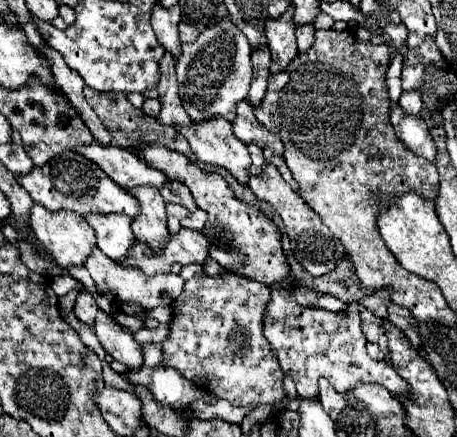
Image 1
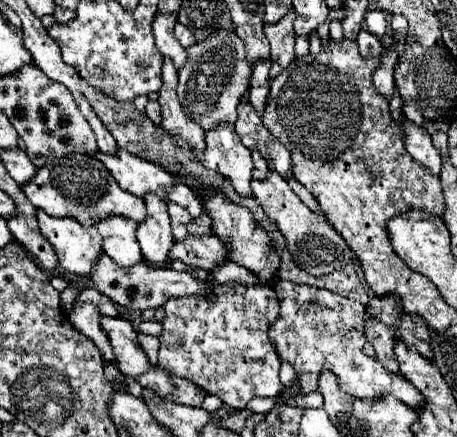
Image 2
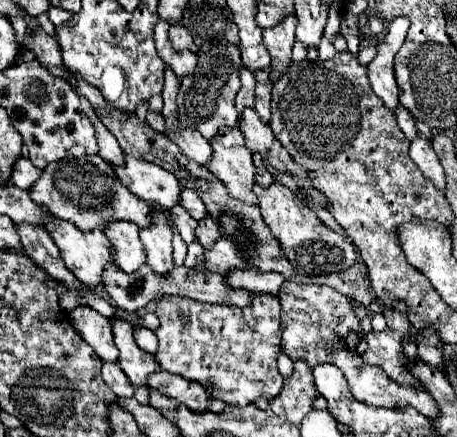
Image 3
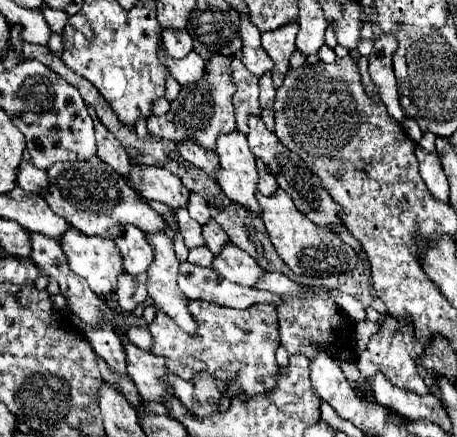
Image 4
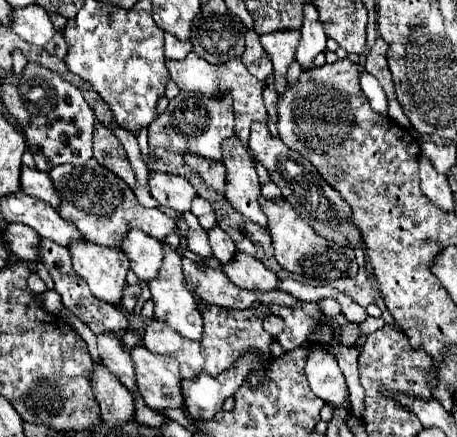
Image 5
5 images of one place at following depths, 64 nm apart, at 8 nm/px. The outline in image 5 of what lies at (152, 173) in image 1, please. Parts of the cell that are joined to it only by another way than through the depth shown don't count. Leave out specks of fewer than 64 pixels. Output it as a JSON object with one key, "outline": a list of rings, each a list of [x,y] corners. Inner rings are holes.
{"outline":[[[154,172],[150,176],[150,194],[160,202],[164,208],[172,208],[180,214],[188,212],[192,200],[198,196],[196,188],[182,176]]]}

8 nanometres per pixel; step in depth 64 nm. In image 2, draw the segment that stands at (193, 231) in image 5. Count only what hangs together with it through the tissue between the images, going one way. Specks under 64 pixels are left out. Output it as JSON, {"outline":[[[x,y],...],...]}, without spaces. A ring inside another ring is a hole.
{"outline":[[[168,202],[168,214],[170,214],[170,220],[172,220],[174,238],[176,238],[176,240],[186,240],[186,236],[188,236],[186,226],[194,220],[194,218],[190,216],[190,212],[188,212],[186,208],[180,208],[180,206]]]}

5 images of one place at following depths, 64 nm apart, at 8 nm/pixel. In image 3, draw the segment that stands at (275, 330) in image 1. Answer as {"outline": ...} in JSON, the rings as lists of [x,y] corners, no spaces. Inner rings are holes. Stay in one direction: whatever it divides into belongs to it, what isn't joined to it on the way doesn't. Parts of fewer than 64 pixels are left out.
{"outline":[[[284,282],[280,294],[282,304],[282,350],[292,358],[304,358],[310,368],[316,364],[328,360],[330,364],[336,364],[350,386],[350,392],[356,396],[356,400],[362,400],[372,406],[384,406],[384,408],[416,408],[420,414],[436,420],[440,416],[440,408],[436,406],[436,400],[428,396],[426,390],[416,388],[404,388],[390,380],[382,368],[368,368],[362,362],[362,356],[356,352],[356,344],[360,338],[360,320],[356,318],[352,310],[352,300],[344,294],[318,284],[294,284]]]}

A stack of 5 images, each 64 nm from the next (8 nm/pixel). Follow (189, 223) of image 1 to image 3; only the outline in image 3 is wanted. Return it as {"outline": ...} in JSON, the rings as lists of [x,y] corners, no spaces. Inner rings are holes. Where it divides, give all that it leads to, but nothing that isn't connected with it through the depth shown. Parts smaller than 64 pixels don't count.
{"outline":[[[206,216],[204,220],[198,222],[196,236],[198,236],[198,242],[200,242],[202,246],[212,248],[212,246],[222,238],[222,230],[220,230],[220,226],[212,220],[212,216]]]}

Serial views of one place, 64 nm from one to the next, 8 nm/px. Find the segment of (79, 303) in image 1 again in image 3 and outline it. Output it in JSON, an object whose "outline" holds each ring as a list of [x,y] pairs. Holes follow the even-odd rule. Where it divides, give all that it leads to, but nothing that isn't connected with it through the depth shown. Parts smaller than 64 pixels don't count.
{"outline":[[[74,308],[72,312],[68,312],[68,318],[72,322],[72,326],[76,328],[76,332],[80,332],[80,336],[84,340],[88,340],[88,344],[96,350],[96,354],[106,362],[118,362],[118,348],[114,344],[114,334],[112,334],[112,326],[110,320],[104,318],[102,314],[98,314],[92,308]]]}

